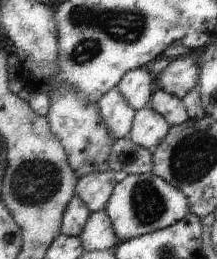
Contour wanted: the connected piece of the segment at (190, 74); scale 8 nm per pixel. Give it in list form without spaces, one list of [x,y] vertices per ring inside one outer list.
[[[191,56],[178,57],[155,77],[155,85],[168,94],[184,98],[199,83],[199,65]]]

